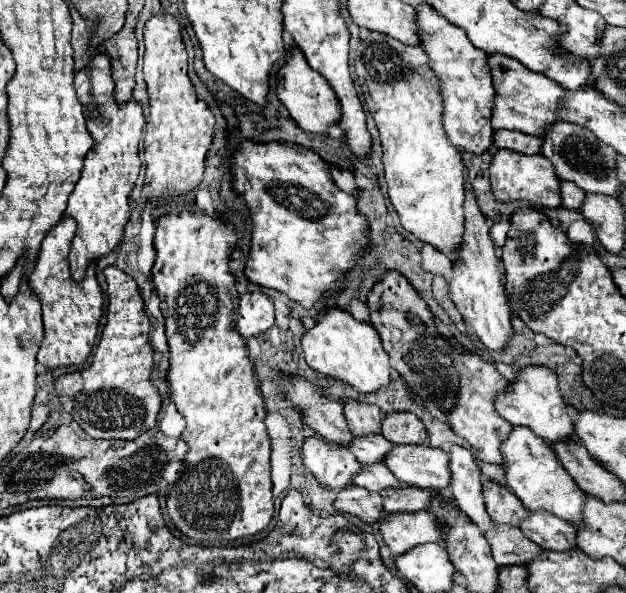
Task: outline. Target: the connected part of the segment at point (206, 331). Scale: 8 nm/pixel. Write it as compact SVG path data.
M183 208L183 210L175 210L169 216L159 218L157 222L157 232L155 232L155 266L151 270L153 276L153 284L157 288L157 294L161 298L161 312L165 318L165 336L167 336L167 344L169 344L169 372L167 372L167 382L169 382L169 390L171 390L171 398L177 406L177 410L183 414L187 426L181 434L181 440L189 446L185 460L183 460L183 468L179 470L179 478L175 484L171 484L167 488L167 514L171 516L173 524L177 526L177 530L189 538L191 542L197 544L211 544L217 540L237 540L237 538L245 538L245 536L255 536L259 532L263 532L271 518L273 518L273 494L271 494L271 442L267 436L267 428L263 424L265 418L265 402L259 394L259 388L253 380L253 364L247 358L247 348L245 348L245 340L241 338L241 334L235 334L235 322L231 316L237 316L237 304L239 304L239 294L235 290L235 278L227 268L229 262L229 252L235 246L235 232L229 224L223 224L217 218L209 218L205 216L201 210L197 208Z

